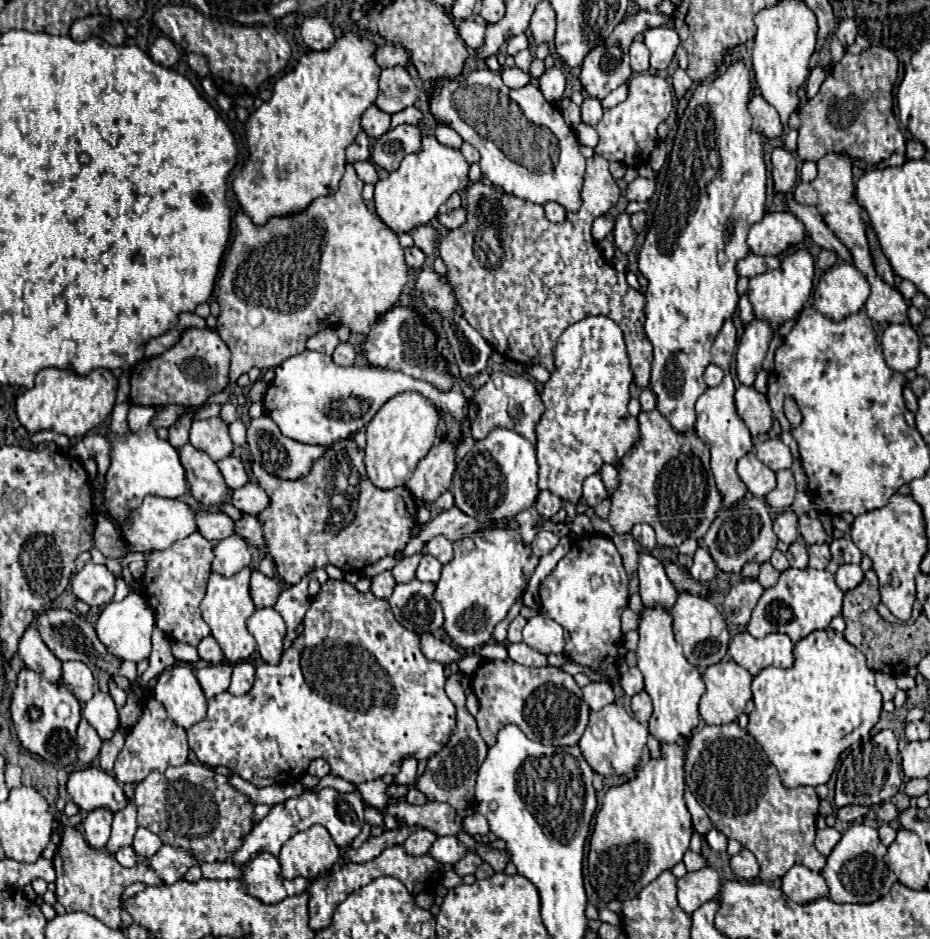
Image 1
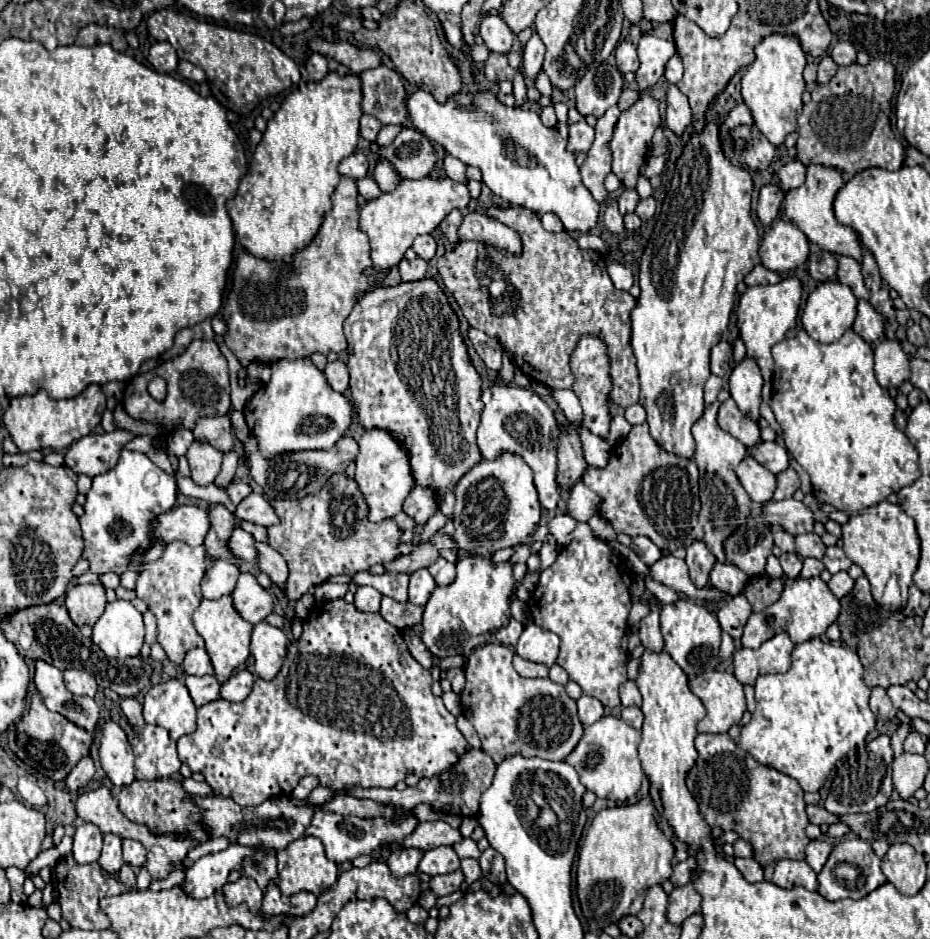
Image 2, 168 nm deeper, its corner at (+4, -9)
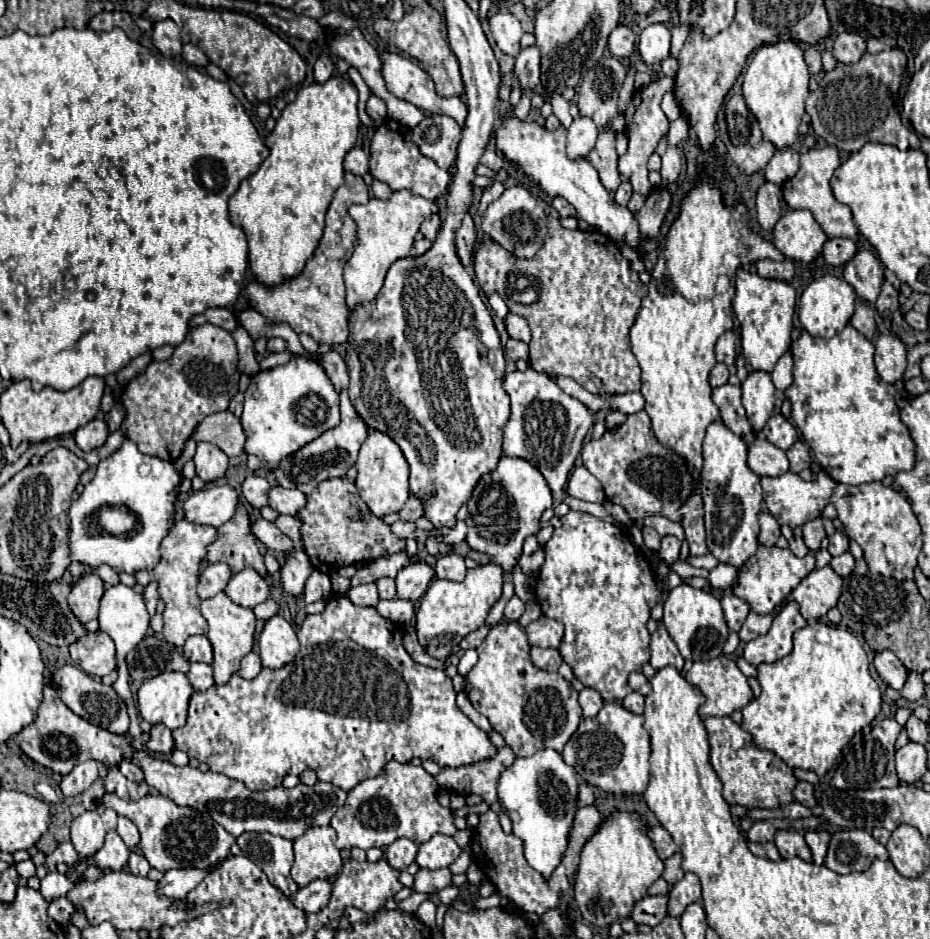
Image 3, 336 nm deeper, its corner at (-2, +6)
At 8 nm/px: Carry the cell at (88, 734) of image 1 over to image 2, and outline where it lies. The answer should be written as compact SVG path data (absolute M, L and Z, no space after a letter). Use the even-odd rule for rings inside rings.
M84 756L84 758L72 768L72 772L68 774L66 784L68 784L70 790L78 790L78 788L86 786L92 776L94 776L94 762L92 762L90 756Z

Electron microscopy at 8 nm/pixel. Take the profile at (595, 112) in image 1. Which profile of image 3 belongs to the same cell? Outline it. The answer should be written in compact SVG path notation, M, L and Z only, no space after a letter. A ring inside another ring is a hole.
M588 117L574 119L568 129L568 157L586 159L590 149L594 149L596 137L598 137L598 129L592 119Z

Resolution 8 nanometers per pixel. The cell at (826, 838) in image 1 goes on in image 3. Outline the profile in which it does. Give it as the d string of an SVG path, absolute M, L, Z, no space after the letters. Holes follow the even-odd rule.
M806 831L806 843L808 843L810 851L812 851L812 861L816 865L824 863L828 841L830 841L830 833L828 831Z

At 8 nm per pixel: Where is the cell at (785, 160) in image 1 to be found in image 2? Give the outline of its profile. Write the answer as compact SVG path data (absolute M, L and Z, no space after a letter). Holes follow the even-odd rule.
M770 182L770 184L764 184L762 190L760 190L760 196L758 196L758 218L764 226L770 226L778 214L780 214L780 204L784 200L784 192L780 190L778 184Z

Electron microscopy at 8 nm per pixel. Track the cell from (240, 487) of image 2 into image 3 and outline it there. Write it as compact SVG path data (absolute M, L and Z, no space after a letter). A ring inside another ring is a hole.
M250 473L242 483L242 493L254 509L262 509L268 505L268 489L270 489L270 483L264 477L254 473Z

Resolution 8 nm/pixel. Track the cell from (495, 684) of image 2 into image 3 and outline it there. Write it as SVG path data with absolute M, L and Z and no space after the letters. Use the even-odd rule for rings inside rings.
M516 621L496 623L476 651L478 651L480 659L472 667L472 671L466 675L466 687L464 687L464 693L468 695L474 709L490 719L492 727L506 739L508 747L518 757L530 757L536 751L546 749L546 747L560 753L564 749L566 741L578 729L578 723L582 719L582 709L578 705L578 691L574 691L574 687L560 673L542 671L532 665L530 643L526 641L524 629L520 629L520 625Z

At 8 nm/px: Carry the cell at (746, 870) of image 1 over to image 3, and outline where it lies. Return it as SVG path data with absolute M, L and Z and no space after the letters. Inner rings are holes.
M768 841L768 843L750 843L748 847L758 857L766 857L766 859L772 859L772 861L780 859L780 853L778 853L778 849L772 841Z

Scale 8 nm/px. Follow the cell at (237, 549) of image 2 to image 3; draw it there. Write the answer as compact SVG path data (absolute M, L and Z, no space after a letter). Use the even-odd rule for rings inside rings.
M258 519L256 523L252 523L252 533L270 549L276 553L292 553L294 551L294 543L290 537L286 537L274 523L266 521L266 519Z

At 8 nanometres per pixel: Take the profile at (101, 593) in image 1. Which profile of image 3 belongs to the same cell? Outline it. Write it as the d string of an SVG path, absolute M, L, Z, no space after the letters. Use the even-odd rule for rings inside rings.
M88 573L84 575L72 589L72 593L68 595L68 605L70 611L74 613L74 617L78 617L78 621L82 625L86 625L88 621L98 617L98 603L102 599L104 587L102 587L102 579L96 573Z

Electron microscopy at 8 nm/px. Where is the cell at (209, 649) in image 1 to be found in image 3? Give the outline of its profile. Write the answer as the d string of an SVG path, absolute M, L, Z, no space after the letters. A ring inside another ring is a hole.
M194 635L188 637L184 643L184 657L188 661L202 661L212 663L212 645L206 635Z

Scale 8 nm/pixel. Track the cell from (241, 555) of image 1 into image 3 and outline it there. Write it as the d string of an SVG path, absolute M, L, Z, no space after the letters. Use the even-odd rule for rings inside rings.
M214 563L214 565L208 565L202 573L200 573L200 579L198 579L198 597L200 601L204 599L210 599L214 597L216 593L224 591L226 583L230 581L230 569L226 563Z

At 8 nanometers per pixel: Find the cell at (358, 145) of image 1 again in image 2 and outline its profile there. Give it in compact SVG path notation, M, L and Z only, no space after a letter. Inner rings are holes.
M358 150L358 152L354 152L352 156L348 156L340 162L338 172L342 176L348 176L348 178L354 178L354 180L364 178L366 172L368 172L368 158Z

